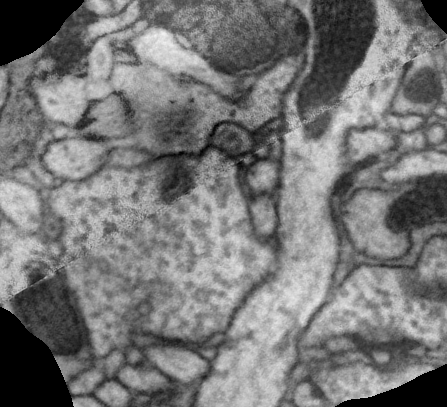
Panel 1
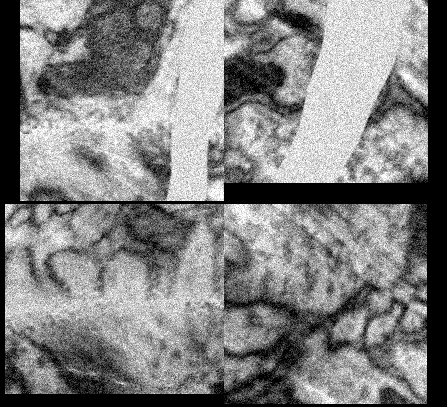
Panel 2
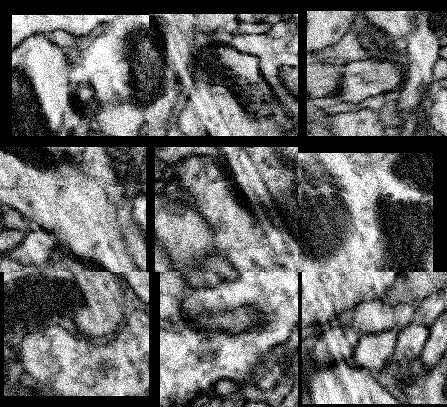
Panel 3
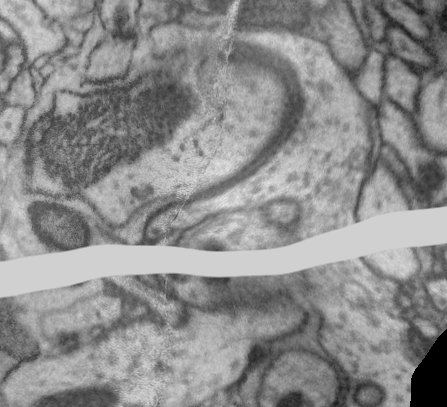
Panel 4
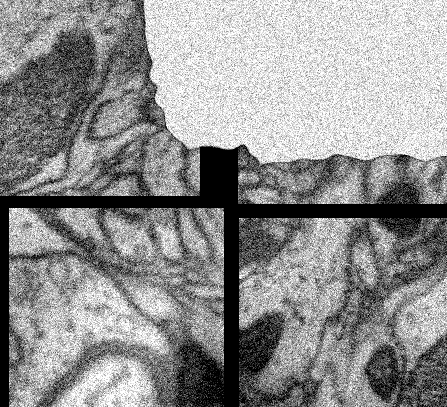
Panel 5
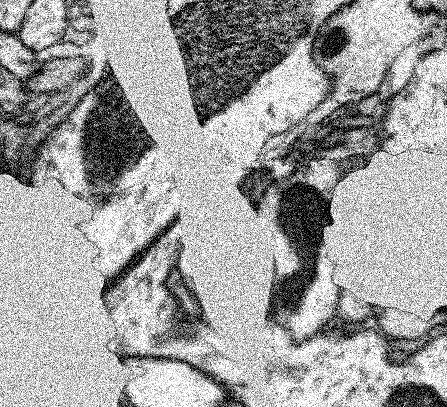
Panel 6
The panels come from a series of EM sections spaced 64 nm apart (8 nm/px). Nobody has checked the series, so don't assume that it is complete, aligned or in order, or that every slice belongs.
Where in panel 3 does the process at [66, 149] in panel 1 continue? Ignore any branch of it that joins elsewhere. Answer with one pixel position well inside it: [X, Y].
[363, 78]

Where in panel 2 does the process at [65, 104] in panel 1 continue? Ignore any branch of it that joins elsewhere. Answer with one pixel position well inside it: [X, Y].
[100, 213]

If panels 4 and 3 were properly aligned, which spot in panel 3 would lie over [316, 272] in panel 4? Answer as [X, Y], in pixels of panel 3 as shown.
[208, 315]

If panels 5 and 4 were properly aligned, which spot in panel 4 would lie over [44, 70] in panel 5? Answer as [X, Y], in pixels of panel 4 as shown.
[163, 127]

